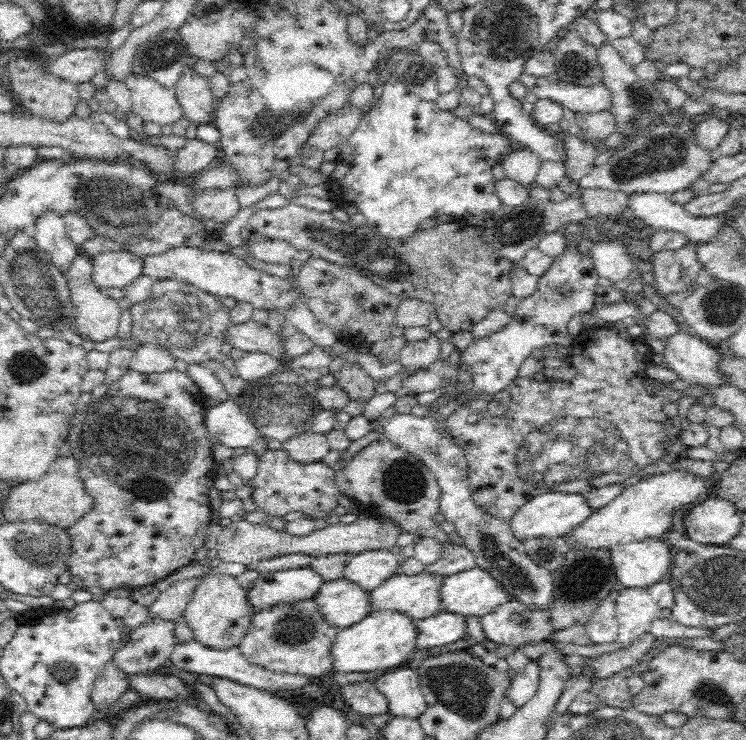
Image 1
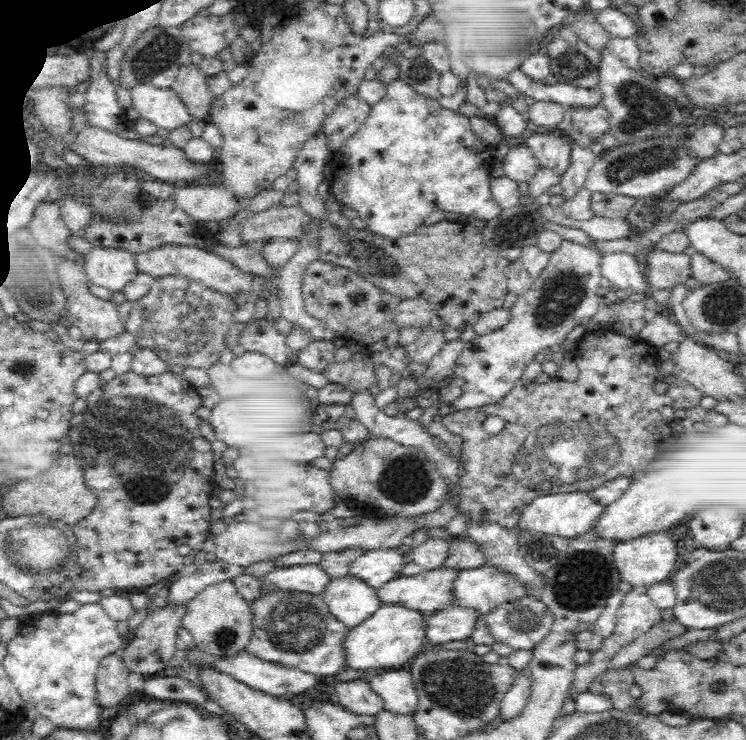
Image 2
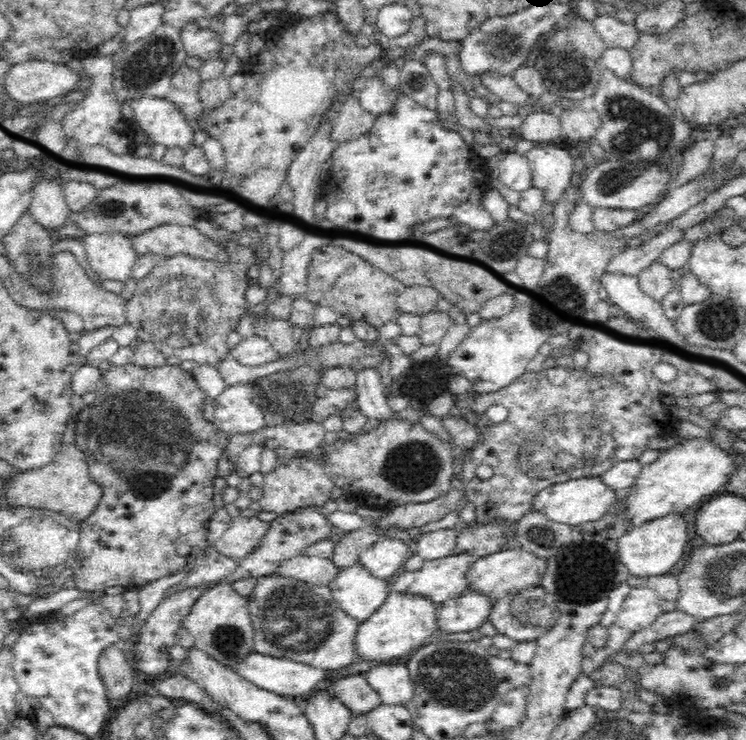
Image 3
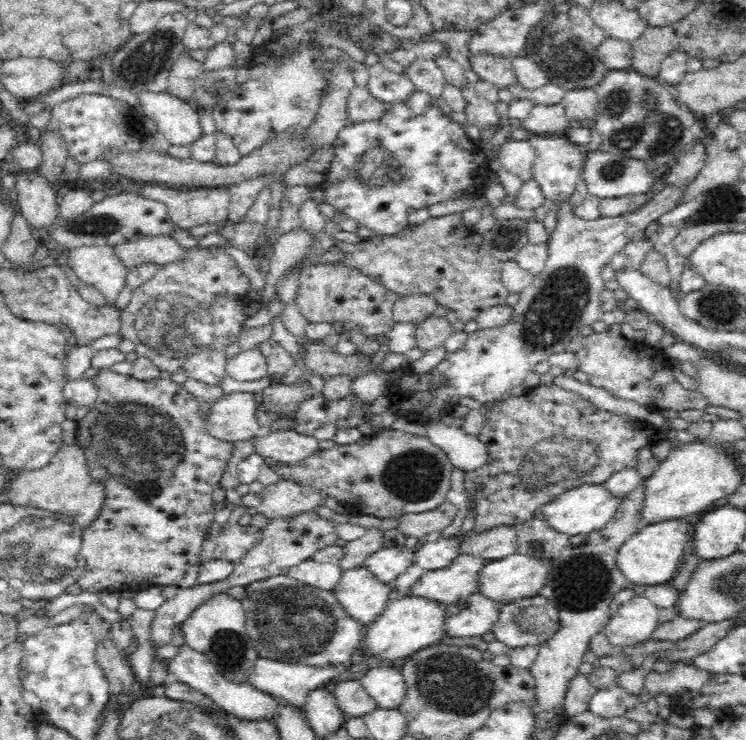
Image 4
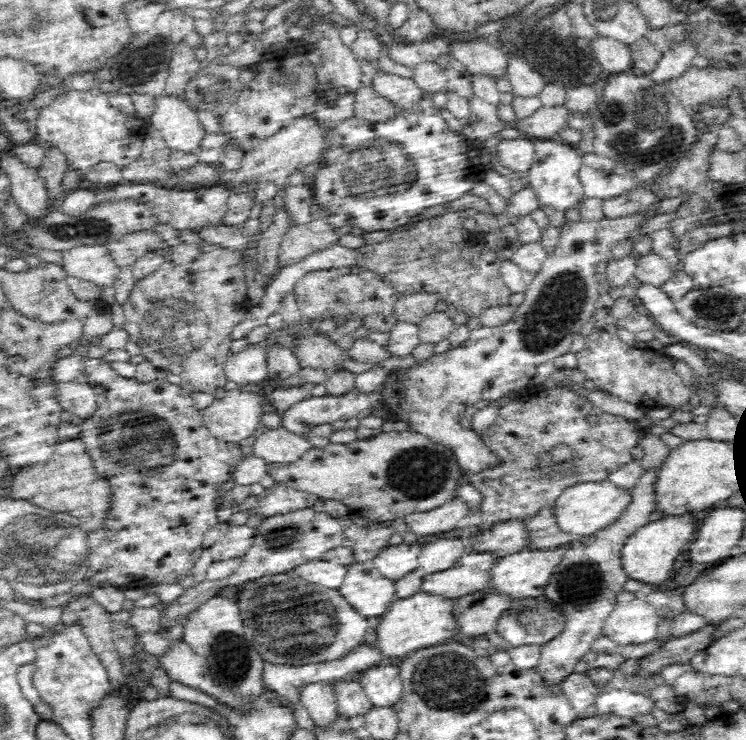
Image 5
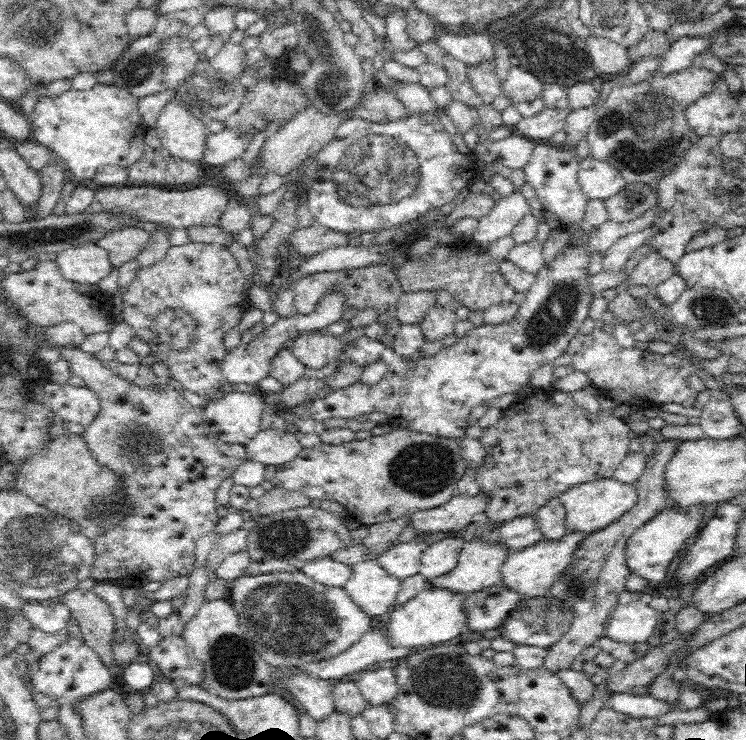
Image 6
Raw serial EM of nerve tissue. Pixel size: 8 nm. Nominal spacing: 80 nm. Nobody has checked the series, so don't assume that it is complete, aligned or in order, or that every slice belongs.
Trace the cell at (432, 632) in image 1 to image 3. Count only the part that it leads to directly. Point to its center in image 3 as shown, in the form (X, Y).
(468, 613)

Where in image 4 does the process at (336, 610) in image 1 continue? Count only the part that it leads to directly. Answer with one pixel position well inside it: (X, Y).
(363, 598)

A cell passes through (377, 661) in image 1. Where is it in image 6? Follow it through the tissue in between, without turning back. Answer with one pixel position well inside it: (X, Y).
(434, 616)

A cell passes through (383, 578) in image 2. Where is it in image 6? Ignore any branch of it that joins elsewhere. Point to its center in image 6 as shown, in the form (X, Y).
(401, 562)

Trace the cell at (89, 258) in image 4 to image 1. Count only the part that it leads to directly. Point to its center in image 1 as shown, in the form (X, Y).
(116, 270)

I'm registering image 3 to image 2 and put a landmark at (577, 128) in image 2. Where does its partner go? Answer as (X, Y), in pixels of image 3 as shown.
(573, 140)

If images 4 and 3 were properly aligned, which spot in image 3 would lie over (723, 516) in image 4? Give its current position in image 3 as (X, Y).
(727, 505)

